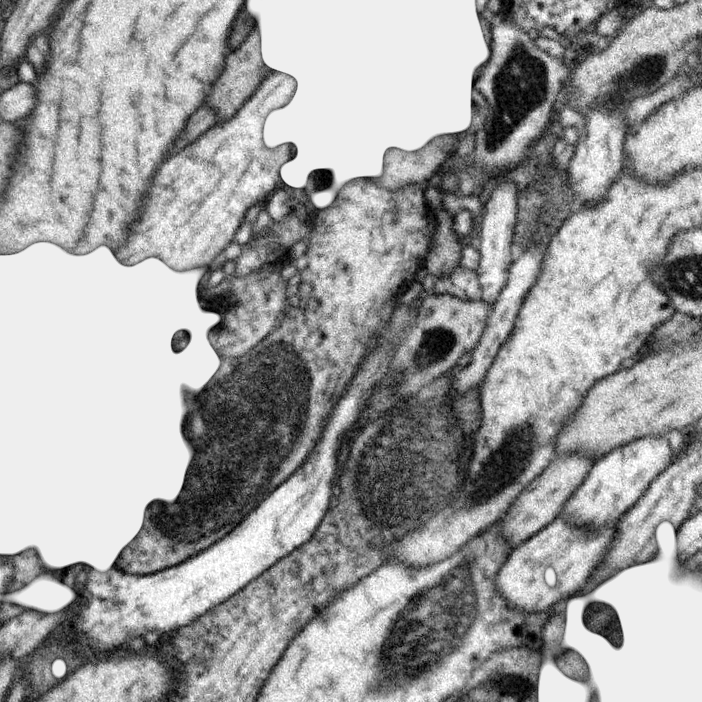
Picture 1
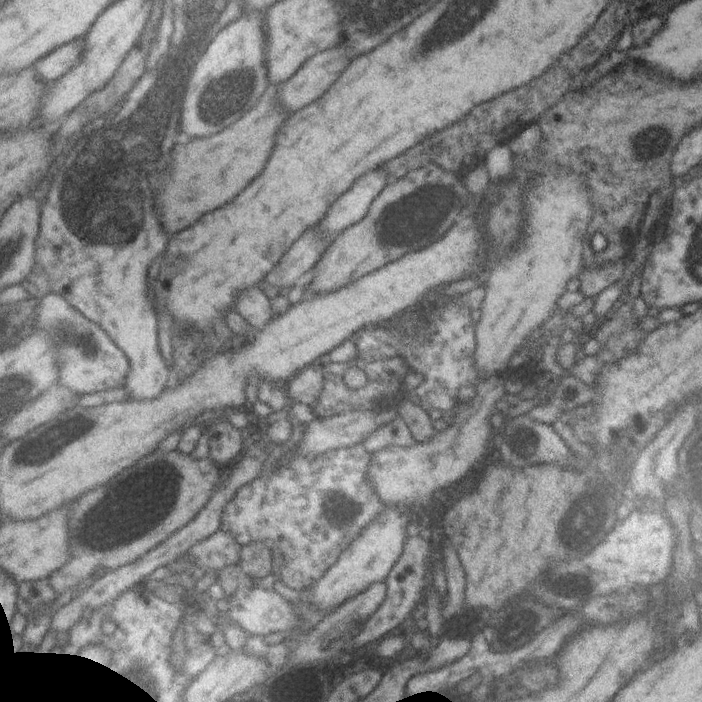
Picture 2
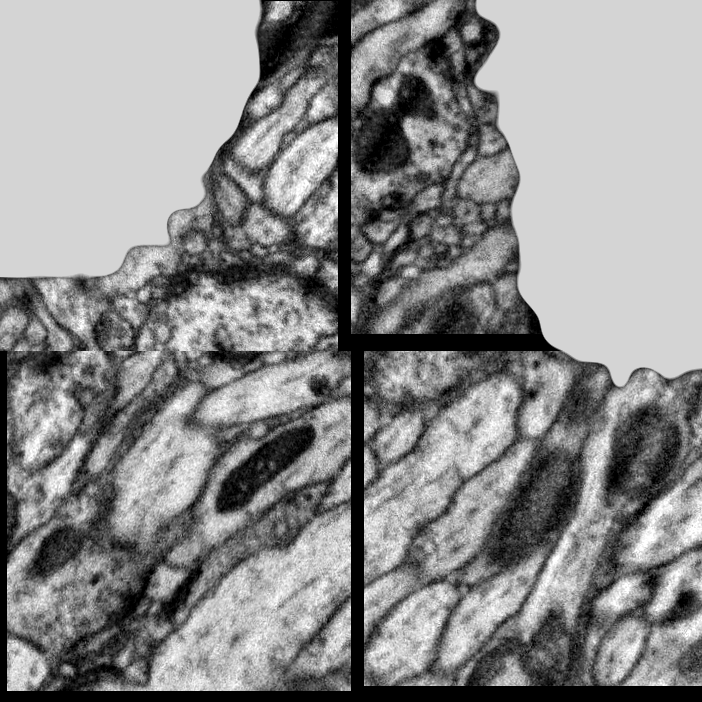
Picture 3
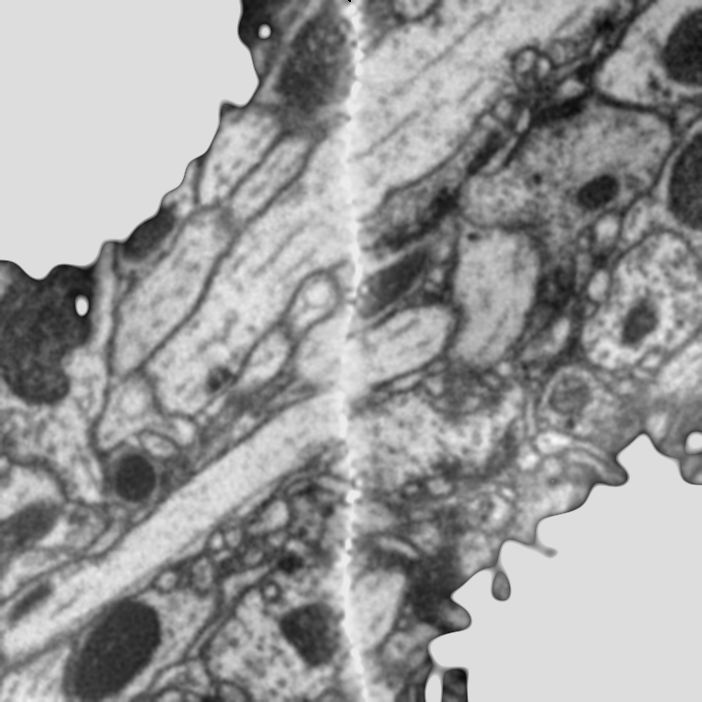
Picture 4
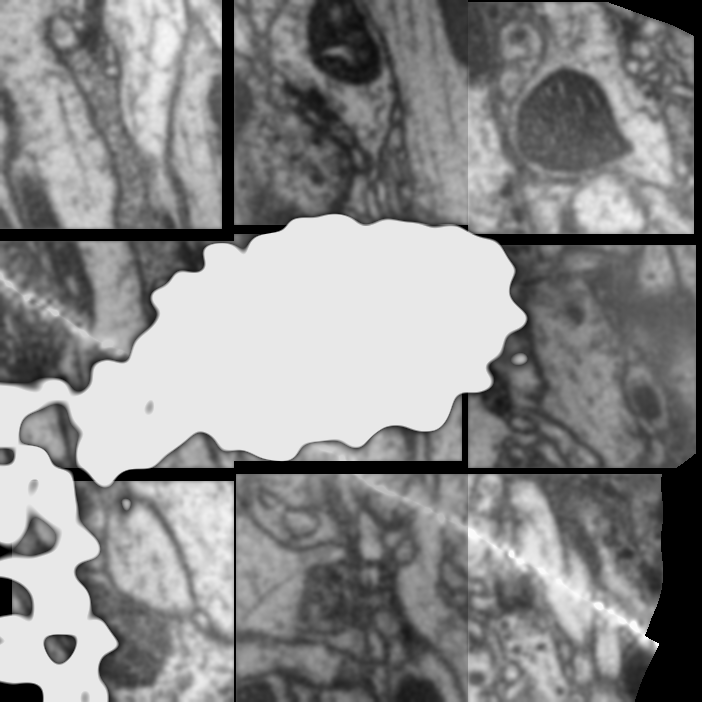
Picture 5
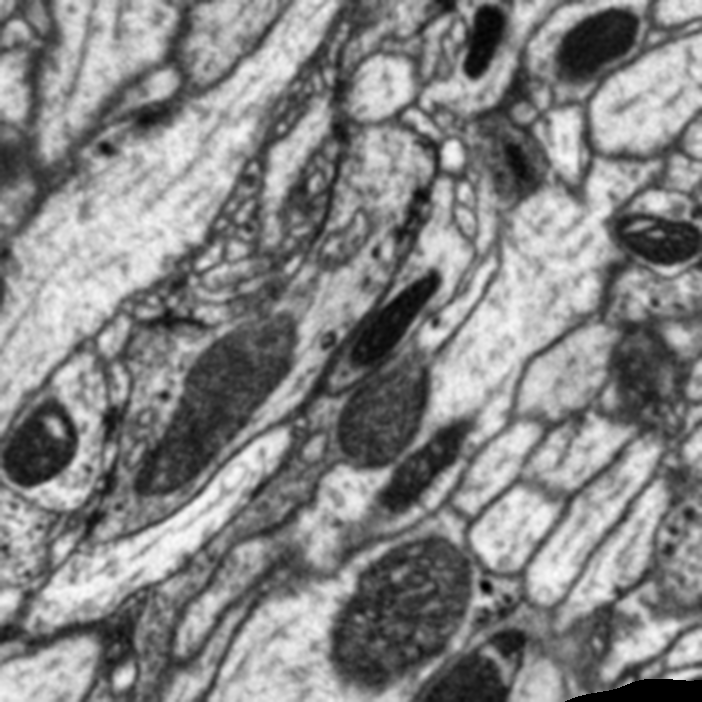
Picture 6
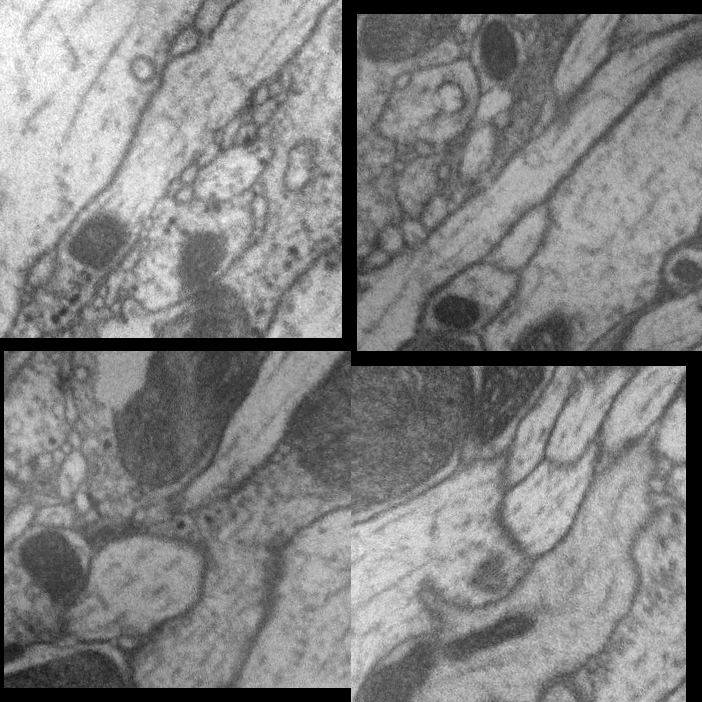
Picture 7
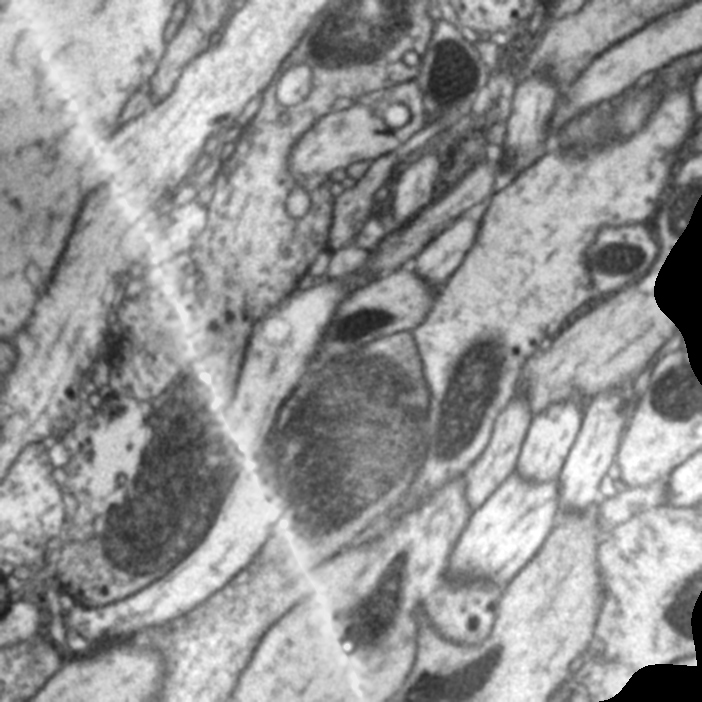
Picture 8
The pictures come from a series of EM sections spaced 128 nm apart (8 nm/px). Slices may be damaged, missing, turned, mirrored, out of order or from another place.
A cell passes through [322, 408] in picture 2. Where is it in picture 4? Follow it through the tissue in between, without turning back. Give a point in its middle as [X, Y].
[306, 520]

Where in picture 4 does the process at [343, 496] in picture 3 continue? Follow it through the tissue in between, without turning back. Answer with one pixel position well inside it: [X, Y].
[312, 300]

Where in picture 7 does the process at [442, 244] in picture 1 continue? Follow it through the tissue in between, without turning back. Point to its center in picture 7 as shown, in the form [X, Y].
[417, 183]

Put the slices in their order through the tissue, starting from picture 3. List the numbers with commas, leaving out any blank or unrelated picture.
3, 4, 2, 5, 6, 1, 8, 7

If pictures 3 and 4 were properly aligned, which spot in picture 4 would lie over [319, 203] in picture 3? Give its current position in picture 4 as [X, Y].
[358, 555]

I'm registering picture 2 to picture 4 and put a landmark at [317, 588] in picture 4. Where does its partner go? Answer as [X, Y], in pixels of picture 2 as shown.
[344, 461]

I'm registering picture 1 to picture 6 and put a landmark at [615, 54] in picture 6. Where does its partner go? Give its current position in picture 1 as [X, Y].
[646, 98]

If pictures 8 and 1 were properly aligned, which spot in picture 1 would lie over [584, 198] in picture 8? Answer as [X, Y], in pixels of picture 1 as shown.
[663, 209]

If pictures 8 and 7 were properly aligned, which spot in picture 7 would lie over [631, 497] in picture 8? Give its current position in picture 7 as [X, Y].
[654, 495]

